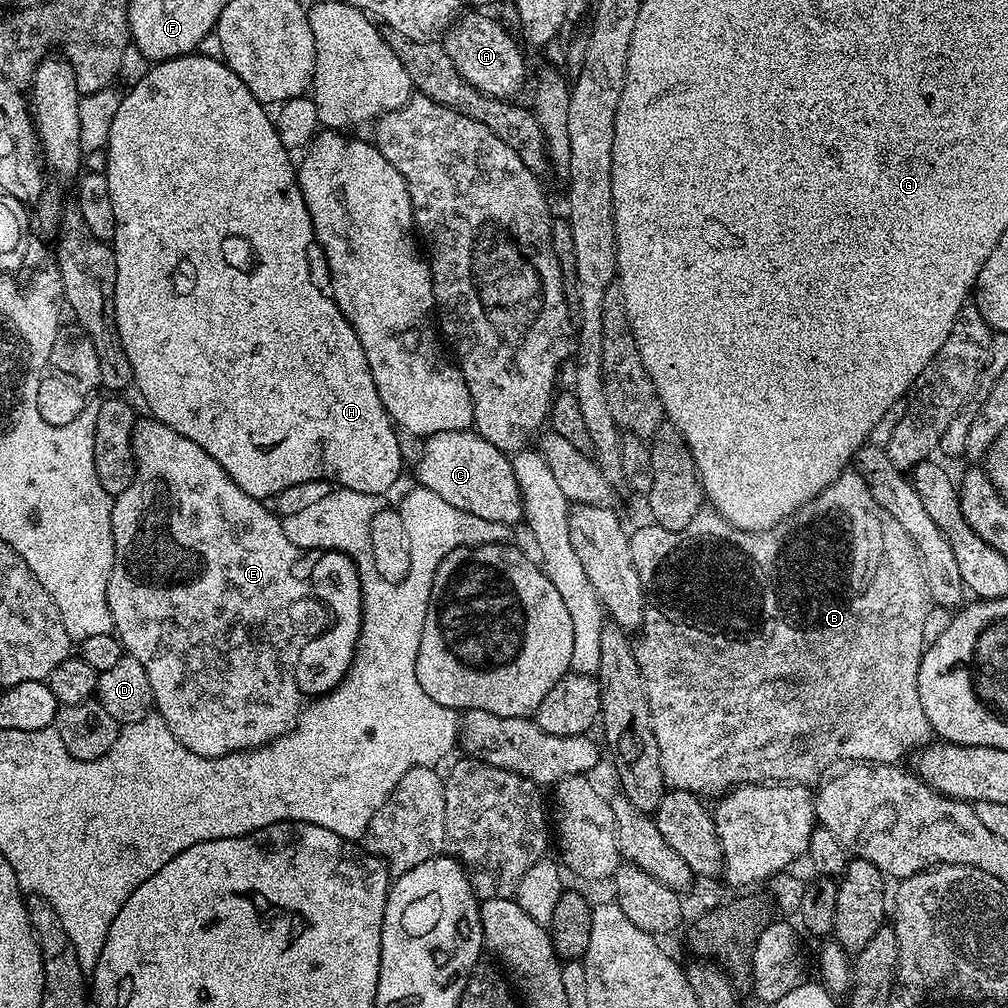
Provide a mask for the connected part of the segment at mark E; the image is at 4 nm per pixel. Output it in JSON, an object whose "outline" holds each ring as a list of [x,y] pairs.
{"outline":[[[140,418],[132,429],[132,453],[136,459],[136,473],[132,484],[122,490],[122,494],[114,497],[112,502],[112,533],[114,534],[114,566],[108,579],[108,609],[114,635],[124,647],[125,653],[142,662],[142,670],[146,670],[146,678],[150,678],[150,690],[155,711],[170,726],[174,738],[186,746],[186,750],[194,750],[194,754],[202,754],[206,758],[218,758],[235,752],[249,752],[252,748],[262,748],[271,744],[280,736],[285,736],[296,717],[302,711],[302,695],[294,678],[298,654],[311,639],[322,631],[312,619],[325,618],[323,607],[317,606],[311,599],[309,581],[302,575],[296,576],[292,567],[296,564],[298,549],[286,538],[281,517],[275,516],[263,500],[256,500],[198,442],[190,442],[190,438],[182,438],[170,426],[151,418]]]}

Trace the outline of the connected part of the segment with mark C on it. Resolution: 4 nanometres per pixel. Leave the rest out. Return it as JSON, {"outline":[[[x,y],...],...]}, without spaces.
{"outline":[[[446,430],[427,437],[420,448],[420,456],[414,461],[419,487],[438,494],[450,506],[458,506],[466,514],[478,514],[478,518],[486,518],[492,522],[502,522],[516,526],[524,520],[524,494],[521,477],[512,469],[509,453],[498,450],[486,438],[482,438],[475,430]]]}

